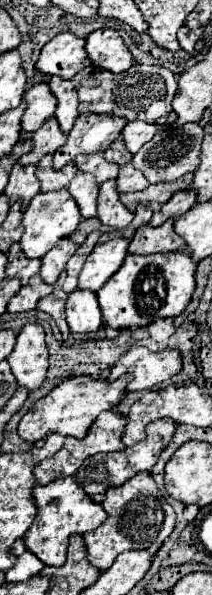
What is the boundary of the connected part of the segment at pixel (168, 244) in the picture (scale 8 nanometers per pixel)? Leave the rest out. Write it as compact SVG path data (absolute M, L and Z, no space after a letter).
M167 220L163 226L157 226L157 228L149 224L141 226L129 244L129 252L131 254L155 254L155 252L183 250L187 244L179 234L175 234L173 222L175 220Z

